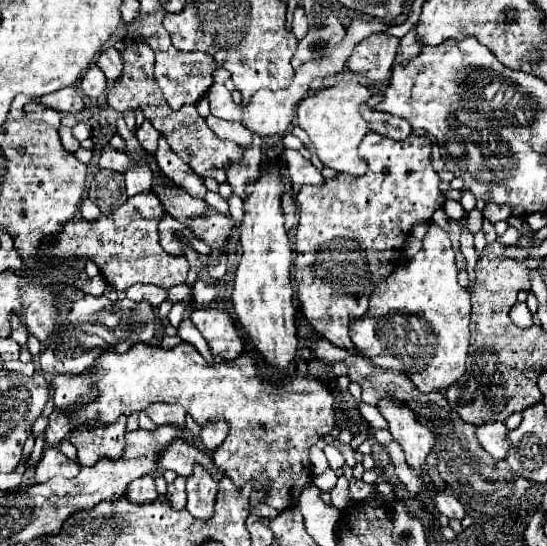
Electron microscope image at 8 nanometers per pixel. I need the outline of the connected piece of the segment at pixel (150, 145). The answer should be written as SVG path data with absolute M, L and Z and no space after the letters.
M144 120L144 124L136 128L134 136L138 138L138 142L140 142L140 146L142 146L144 150L154 152L154 150L156 150L156 142L158 142L160 132L150 124L150 120Z

